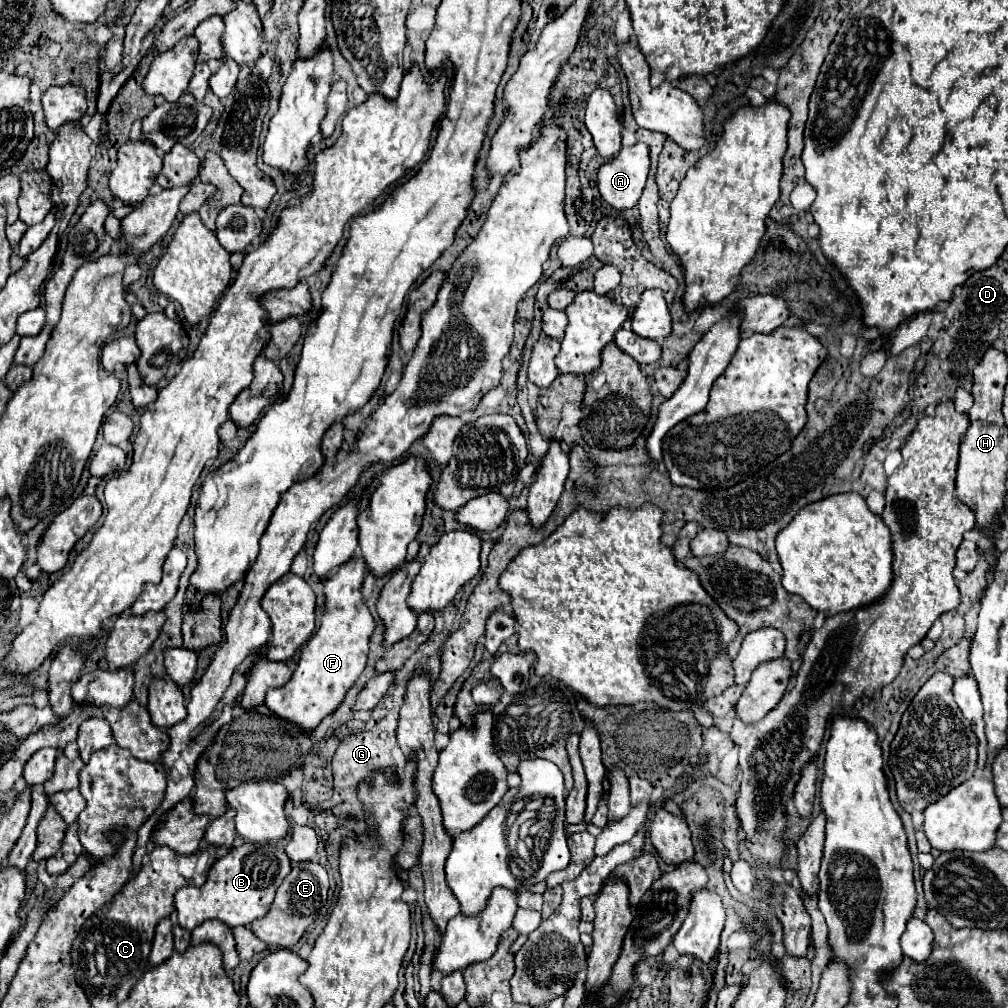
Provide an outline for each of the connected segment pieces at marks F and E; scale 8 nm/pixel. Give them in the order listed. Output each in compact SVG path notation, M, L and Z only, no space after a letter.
M344 564L324 582L326 604L320 628L302 648L292 678L282 688L272 688L266 694L264 704L268 710L282 720L296 724L302 732L312 732L328 714L332 714L366 668L368 642L376 624L362 602L360 588L364 576L366 572L348 572L348 564Z
M306 860L306 862L294 864L290 874L280 884L270 912L264 918L258 918L250 924L252 932L260 940L264 940L268 946L292 948L302 938L304 930L318 918L320 908L326 904L328 888L330 888L328 872L318 860Z

